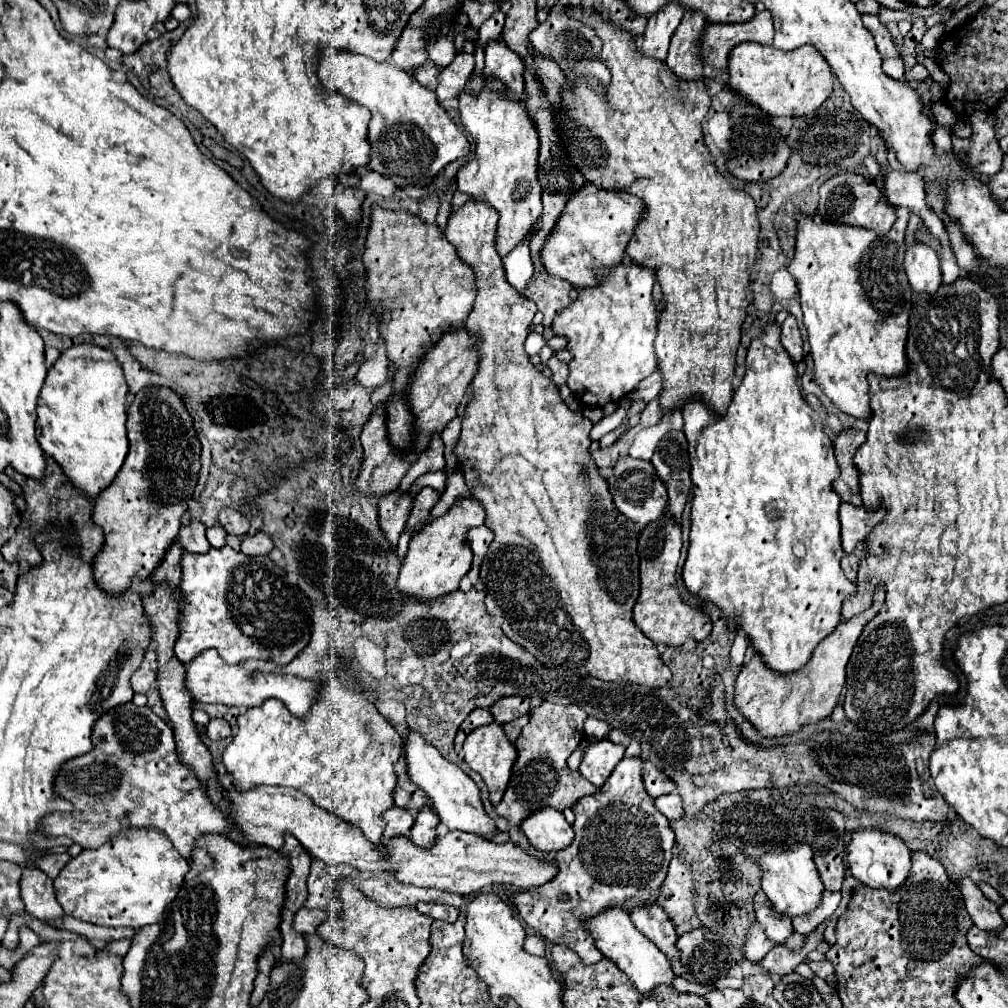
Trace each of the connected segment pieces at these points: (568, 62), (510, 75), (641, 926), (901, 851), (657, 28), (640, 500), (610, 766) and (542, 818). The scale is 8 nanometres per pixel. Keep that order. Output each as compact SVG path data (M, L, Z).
M560 3L550 9L548 19L544 23L540 23L528 35L528 39L532 41L532 45L536 47L538 53L548 55L552 61L556 61L560 65L560 69L564 71L564 75L596 75L600 79L600 83L604 87L608 87L610 71L604 67L604 63L600 63L600 59L596 59L596 51L600 51L600 39L596 39L596 35L592 35L590 27L584 27L582 23L568 19L564 15L564 7Z
M492 39L484 47L484 73L486 79L500 79L508 89L508 97L520 99L524 91L524 61L514 53L506 41Z
M648 903L644 907L634 907L630 913L632 923L636 925L638 931L642 931L650 941L654 941L654 945L664 951L664 955L670 961L680 961L678 959L678 951L676 951L676 931L674 925L670 923L668 915L664 913L664 909L658 903Z
M856 829L850 833L848 849L848 869L854 879L860 883L872 887L872 889L888 889L894 891L904 883L910 871L910 849L904 845L904 841L896 835L884 833L880 829Z
M670 3L668 7L660 9L656 15L650 15L646 31L642 35L642 51L648 57L656 57L660 61L666 59L668 43L680 25L684 9L678 3Z
M622 457L616 463L614 475L608 479L608 483L610 483L610 491L612 491L614 503L620 509L620 513L624 513L628 519L632 519L638 527L644 527L650 521L656 521L666 509L666 503L668 503L666 485L656 475L656 469L654 469L654 465L650 461Z
M608 739L586 745L584 757L580 763L580 773L596 789L600 789L606 783L606 779L610 777L610 773L614 771L614 767L620 763L622 757L624 757L624 747L618 743L612 743Z
M542 807L528 815L520 829L528 841L542 853L560 851L572 843L572 825L566 823L564 815L552 807Z

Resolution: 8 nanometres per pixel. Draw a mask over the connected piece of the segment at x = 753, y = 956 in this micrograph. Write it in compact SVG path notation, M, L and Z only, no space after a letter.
M754 921L750 927L748 927L748 933L746 933L746 941L744 941L744 957L750 961L750 963L760 963L764 959L764 955L776 947L766 935L764 935L764 929L760 927L758 921Z

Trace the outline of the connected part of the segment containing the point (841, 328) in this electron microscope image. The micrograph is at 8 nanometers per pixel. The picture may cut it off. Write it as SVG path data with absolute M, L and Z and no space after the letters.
M898 207L896 213L898 219L886 235L878 235L876 231L854 225L836 225L826 221L818 223L810 215L800 215L794 257L786 267L798 283L798 301L802 307L802 323L808 331L808 343L814 355L816 383L842 413L848 413L856 419L870 419L868 373L882 377L900 375L900 371L908 367L904 343L908 335L912 289L904 273L904 231L910 211L906 207Z

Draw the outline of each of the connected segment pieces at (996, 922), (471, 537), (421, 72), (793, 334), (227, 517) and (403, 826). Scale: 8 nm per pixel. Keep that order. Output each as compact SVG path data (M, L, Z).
M960 877L956 885L964 897L966 911L968 911L968 915L972 915L972 921L976 923L976 927L980 927L984 931L1004 929L1004 921L1000 919L998 905L992 903L990 899L986 899L970 877Z
M480 525L472 531L468 531L468 543L472 547L473 563L476 563L476 565L480 566L480 563L482 563L482 557L486 555L488 545L492 543L492 537L494 537L494 533L486 525Z
M426 61L424 65L420 65L414 71L414 77L422 85L428 85L428 89L436 89L436 85L438 85L438 73L440 73L440 69L436 69L432 61Z
M788 315L786 321L782 323L782 345L788 351L788 355L792 357L794 363L804 359L804 349L802 349L802 337L800 337L800 329L798 323L794 319L794 315Z
M224 507L220 511L218 521L222 523L222 527L230 533L230 535L246 535L250 529L250 521L244 513L236 511L234 507Z
M392 807L392 809L384 811L382 815L384 815L384 821L386 821L386 827L384 827L384 833L382 833L384 841L388 841L396 835L408 835L408 831L414 823L412 815L406 813L406 811L400 811L400 807Z

